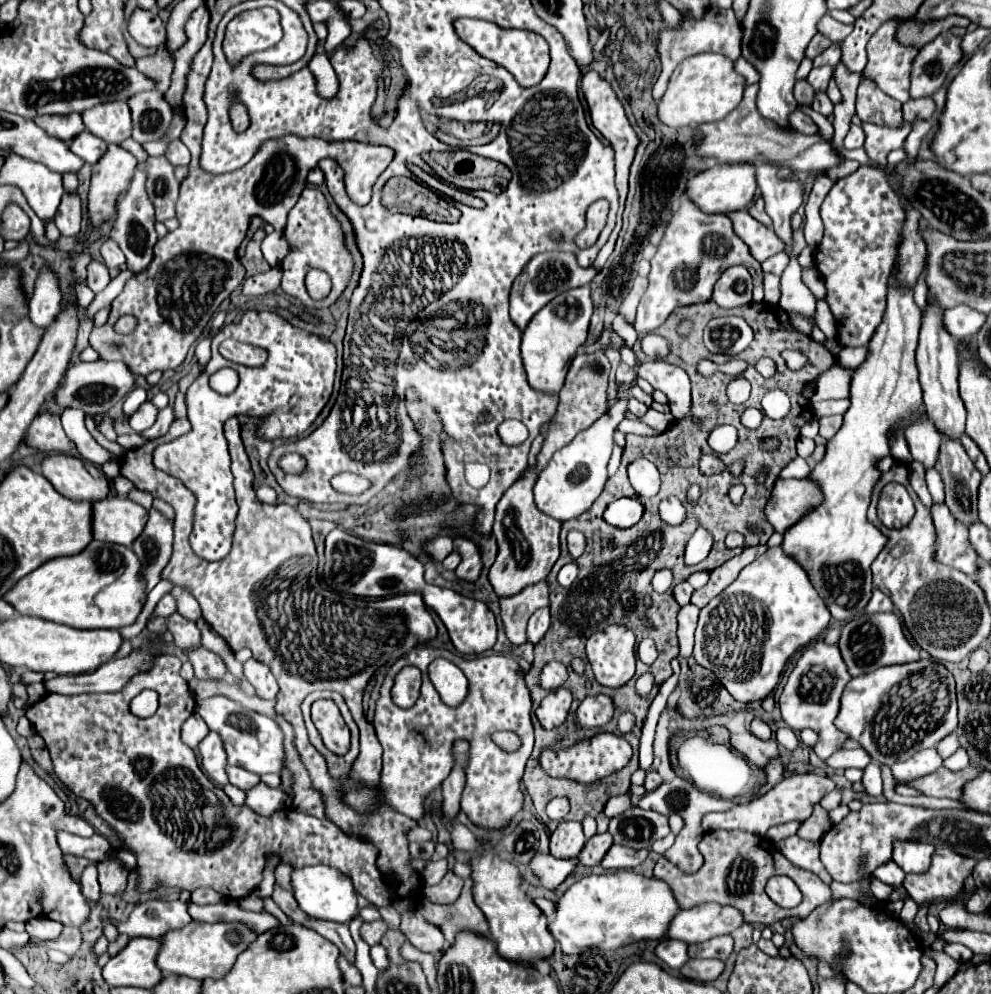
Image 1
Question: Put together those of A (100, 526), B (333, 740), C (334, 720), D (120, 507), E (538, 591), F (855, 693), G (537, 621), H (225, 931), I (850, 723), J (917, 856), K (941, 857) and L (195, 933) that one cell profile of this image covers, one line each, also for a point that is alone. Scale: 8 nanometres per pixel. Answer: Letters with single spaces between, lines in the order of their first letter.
A D
B C
E
F I
G
H L
J
K

